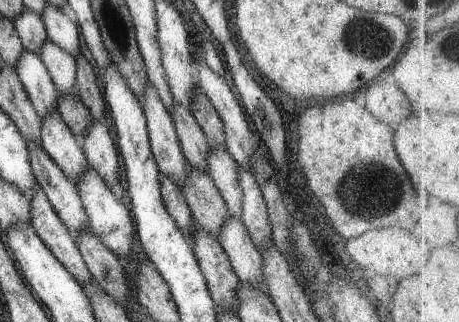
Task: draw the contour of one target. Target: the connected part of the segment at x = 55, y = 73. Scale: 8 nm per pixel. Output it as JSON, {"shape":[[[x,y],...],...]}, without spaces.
{"shape":[[[46,40],[40,56],[50,73],[50,78],[54,82],[58,94],[76,96],[77,64],[75,58],[72,58],[72,54],[68,54],[54,42]]]}

